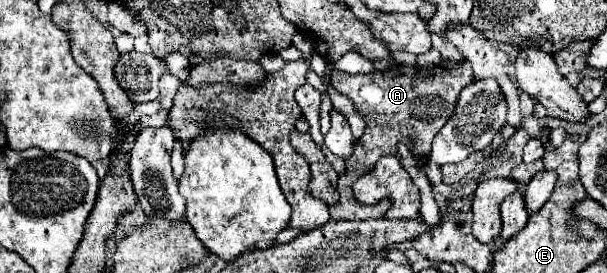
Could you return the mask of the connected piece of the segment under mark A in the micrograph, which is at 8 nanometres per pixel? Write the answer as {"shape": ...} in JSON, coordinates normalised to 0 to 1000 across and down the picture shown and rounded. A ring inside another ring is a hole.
{"shape":[[[763,223],[753,253],[736,253],[730,238],[720,238],[720,245],[671,245],[671,238],[647,238],[641,245],[638,260],[614,260],[614,267],[605,267],[605,275],[575,275],[575,267],[565,267],[565,260],[549,260],[545,275],[545,304],[549,319],[575,355],[585,385],[585,399],[591,407],[591,421],[601,436],[605,451],[605,473],[601,473],[601,495],[588,516],[585,531],[585,553],[582,553],[582,575],[572,582],[572,634],[558,648],[558,736],[542,758],[545,773],[545,802],[552,810],[565,810],[565,802],[585,802],[585,810],[595,810],[595,802],[621,802],[621,795],[634,795],[634,773],[641,773],[644,758],[644,729],[631,729],[624,736],[621,751],[598,751],[591,744],[585,722],[582,722],[582,670],[585,656],[591,656],[591,641],[601,641],[605,626],[611,626],[611,612],[618,612],[618,597],[634,575],[634,568],[651,568],[657,575],[654,560],[654,531],[664,524],[671,531],[671,546],[680,560],[680,575],[687,590],[700,590],[710,560],[710,516],[717,502],[717,487],[723,487],[723,473],[740,443],[740,429],[746,421],[746,399],[750,399],[750,377],[756,363],[756,341],[763,319],[769,319],[773,304],[779,304],[779,260],[776,260],[776,238],[769,223]]]}

